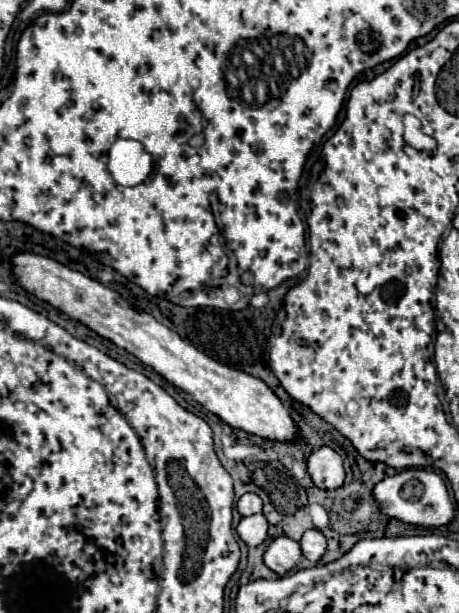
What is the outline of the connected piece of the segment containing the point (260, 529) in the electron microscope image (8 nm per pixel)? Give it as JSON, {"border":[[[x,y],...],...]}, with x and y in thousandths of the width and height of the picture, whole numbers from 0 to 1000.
{"border":[[[571,837],[527,843],[527,850],[514,860],[514,869],[540,892],[562,892],[584,873],[584,850]]]}

